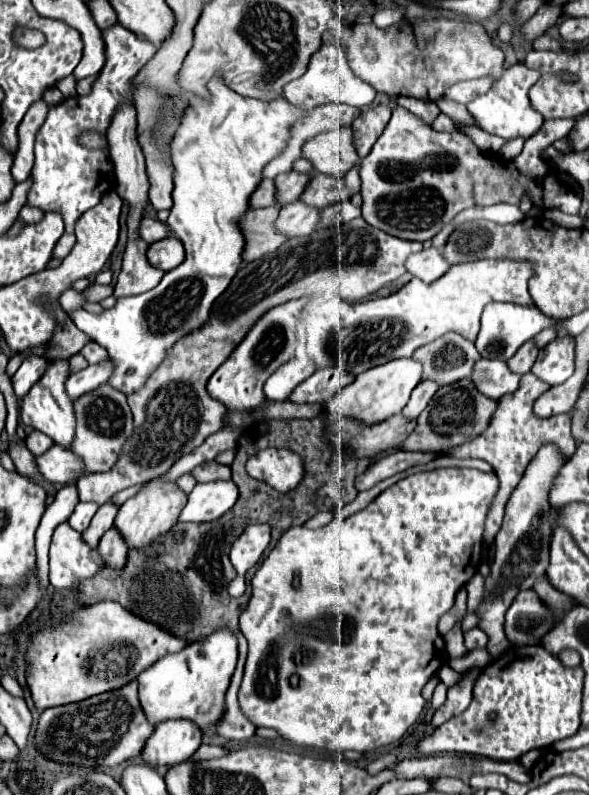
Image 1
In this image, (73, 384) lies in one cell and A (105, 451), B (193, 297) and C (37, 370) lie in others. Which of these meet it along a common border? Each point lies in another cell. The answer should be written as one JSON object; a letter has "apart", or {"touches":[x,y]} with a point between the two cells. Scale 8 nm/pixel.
{"A":{"touches":[89,392]},"B":{"touches":[110,370]},"C":"apart"}

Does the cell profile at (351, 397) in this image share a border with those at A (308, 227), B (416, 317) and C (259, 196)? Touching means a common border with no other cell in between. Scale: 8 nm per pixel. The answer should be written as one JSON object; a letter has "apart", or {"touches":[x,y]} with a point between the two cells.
{"A":"apart","B":{"touches":[383,363]},"C":"apart"}

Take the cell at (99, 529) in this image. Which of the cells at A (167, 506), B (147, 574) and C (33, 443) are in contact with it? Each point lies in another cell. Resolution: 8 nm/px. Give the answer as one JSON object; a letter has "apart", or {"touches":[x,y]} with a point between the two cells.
{"A":{"touches":[116,516]},"B":"apart","C":"apart"}

